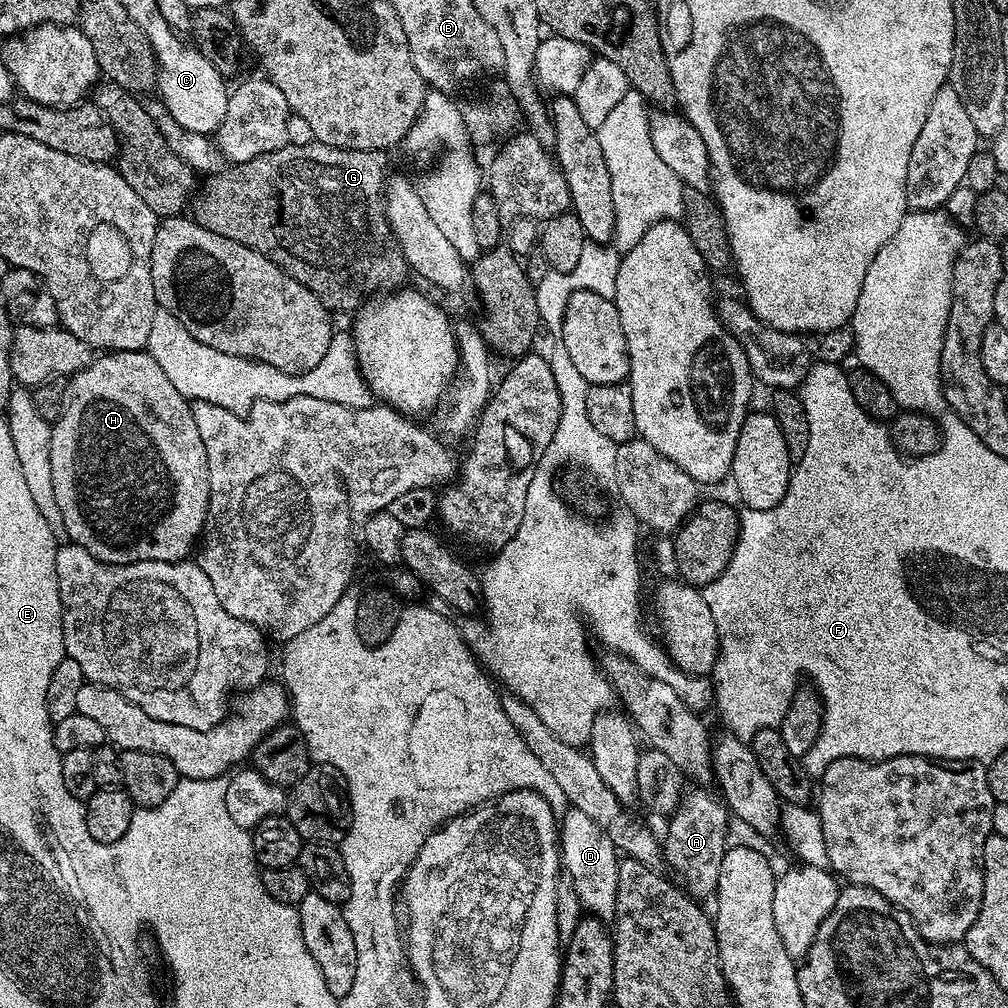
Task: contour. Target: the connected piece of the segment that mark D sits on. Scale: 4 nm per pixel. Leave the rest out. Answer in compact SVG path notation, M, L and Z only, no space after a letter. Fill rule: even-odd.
M569 807L563 813L558 826L560 838L560 862L563 871L572 880L574 894L578 894L581 909L598 920L612 922L616 919L616 899L618 898L618 866L621 857L614 842L606 835L602 826L597 826L582 810Z

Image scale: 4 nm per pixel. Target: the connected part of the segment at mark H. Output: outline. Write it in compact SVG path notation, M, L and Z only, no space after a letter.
M147 350L142 352L114 352L105 351L103 354L97 355L91 364L88 364L71 377L70 383L66 388L66 399L62 414L52 424L52 437L50 438L50 474L54 481L54 499L58 501L58 507L62 514L62 522L64 523L64 536L69 541L78 546L82 546L86 550L90 550L90 554L94 554L94 558L98 558L108 564L130 564L138 562L150 562L157 560L158 562L178 562L179 560L187 561L188 556L197 547L198 541L201 539L202 533L205 531L208 523L208 499L210 498L210 470L206 462L206 446L202 446L202 434L198 434L198 425L194 423L194 414L189 401L185 400L182 394L178 394L178 390L174 390L174 386L170 382L170 378L166 378L166 374L162 371L162 366L158 366L158 362L154 362L154 358Z

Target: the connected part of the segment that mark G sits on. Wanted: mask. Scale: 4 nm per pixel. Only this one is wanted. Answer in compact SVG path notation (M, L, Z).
M315 142L306 146L287 143L283 148L250 158L250 162L232 164L223 172L211 173L205 184L203 181L202 190L195 193L190 212L197 224L270 258L270 262L290 274L290 278L302 282L333 313L352 314L373 296L399 289L410 276L408 263L388 221L386 173L389 169L384 156L387 155L383 151L351 152Z

